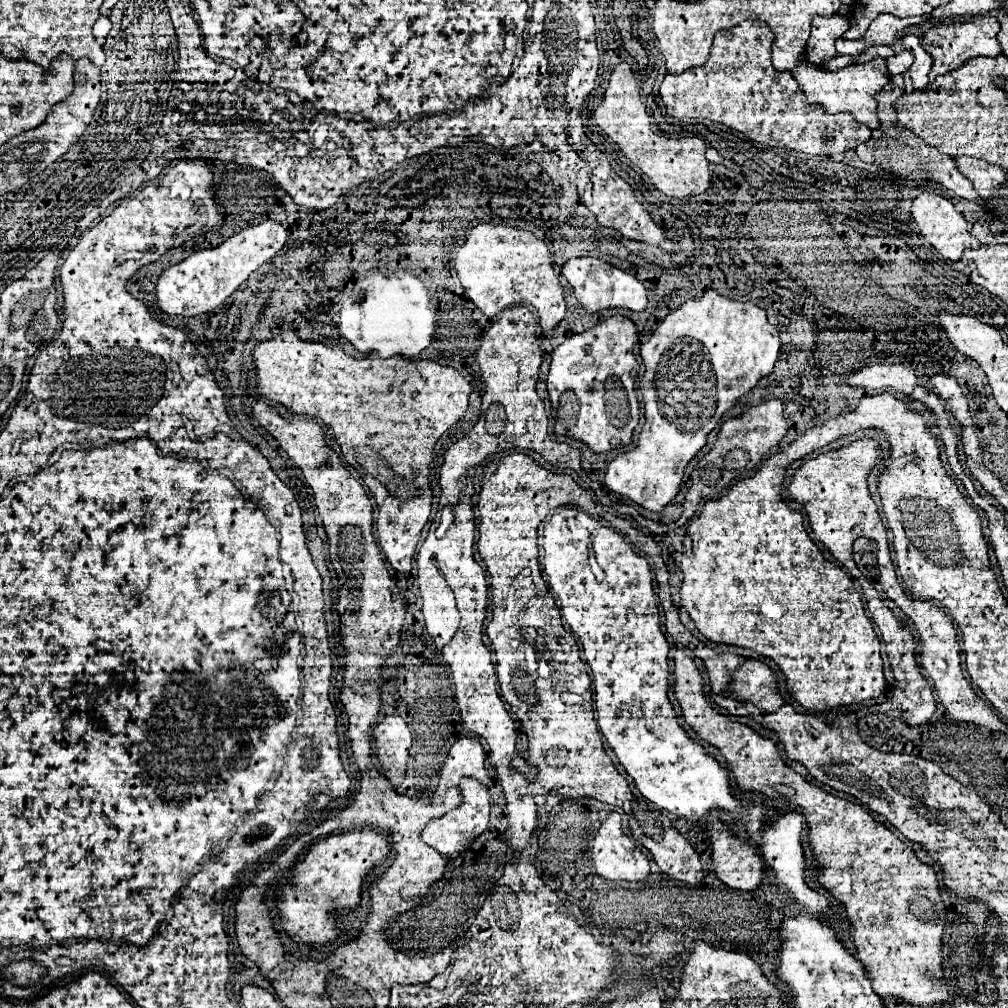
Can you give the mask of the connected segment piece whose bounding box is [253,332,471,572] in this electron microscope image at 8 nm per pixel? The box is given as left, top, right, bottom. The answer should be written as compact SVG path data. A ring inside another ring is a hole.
M283 332L273 340L261 342L253 350L253 360L257 364L257 388L261 396L281 402L291 412L321 418L323 424L333 430L345 462L361 472L363 484L377 502L379 518L375 530L383 554L397 572L409 572L421 530L431 515L433 493L427 476L435 442L445 430L463 418L471 384L455 368L441 366L433 360L407 360L403 356L379 358L375 354L353 358L343 352L341 346L301 340L293 332Z

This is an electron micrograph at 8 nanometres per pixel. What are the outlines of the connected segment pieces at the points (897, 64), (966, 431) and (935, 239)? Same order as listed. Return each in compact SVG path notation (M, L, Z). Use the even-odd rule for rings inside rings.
M901 50L899 54L893 54L887 58L887 68L891 74L903 74L909 70L909 66L913 64L913 54L909 50Z
M963 428L963 448L965 448L965 456L983 456L984 449L980 445L979 436L977 436L979 428Z
M921 192L917 198L913 198L911 214L913 214L921 234L927 238L929 244L933 244L939 250L939 254L943 258L959 260L963 256L965 248L977 248L979 246L979 242L969 234L971 224L963 218L963 214L957 212L955 206L947 198L935 194L935 192Z

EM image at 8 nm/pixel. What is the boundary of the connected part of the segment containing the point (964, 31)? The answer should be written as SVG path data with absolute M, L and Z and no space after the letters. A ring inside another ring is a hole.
M975 16L971 20L951 20L951 24L937 24L929 32L925 32L921 44L933 56L929 80L935 80L941 74L961 68L967 60L971 60L975 56L999 56L1001 44L995 38L997 32L999 32L999 22L995 16Z

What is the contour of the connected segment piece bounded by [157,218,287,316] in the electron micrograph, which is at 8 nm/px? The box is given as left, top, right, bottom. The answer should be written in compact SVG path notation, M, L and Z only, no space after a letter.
M266 218L260 224L233 234L215 248L195 250L183 262L167 268L157 282L157 302L167 314L195 316L223 304L263 262L271 260L286 244L287 232L280 223Z

